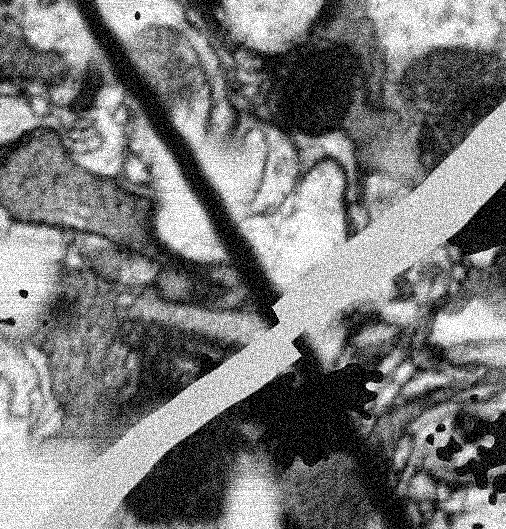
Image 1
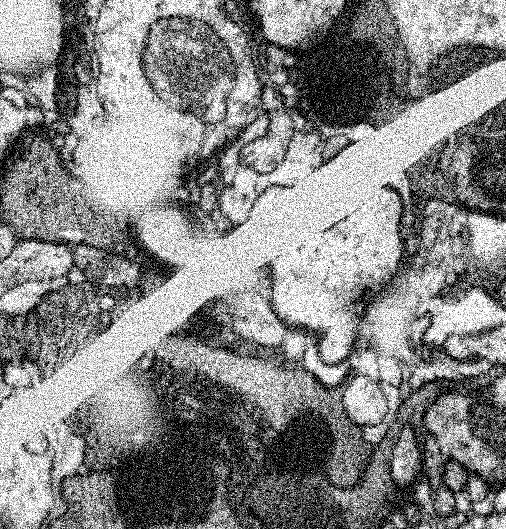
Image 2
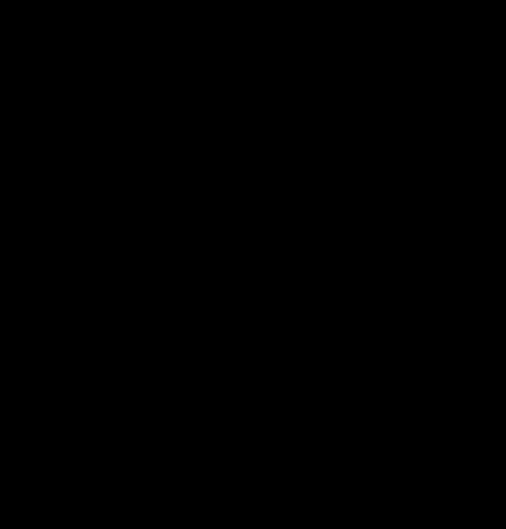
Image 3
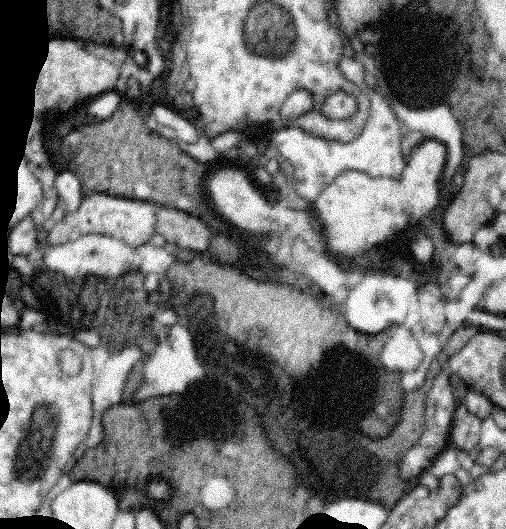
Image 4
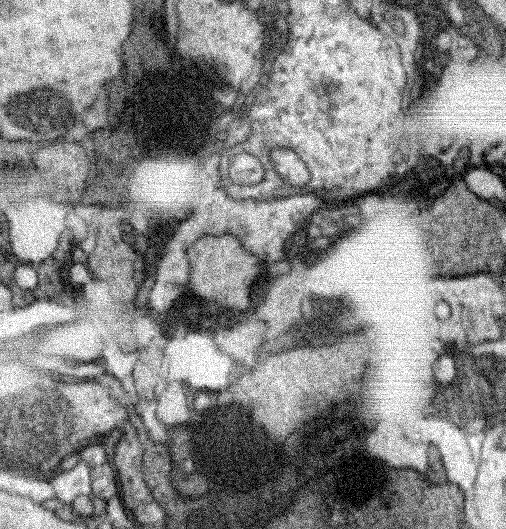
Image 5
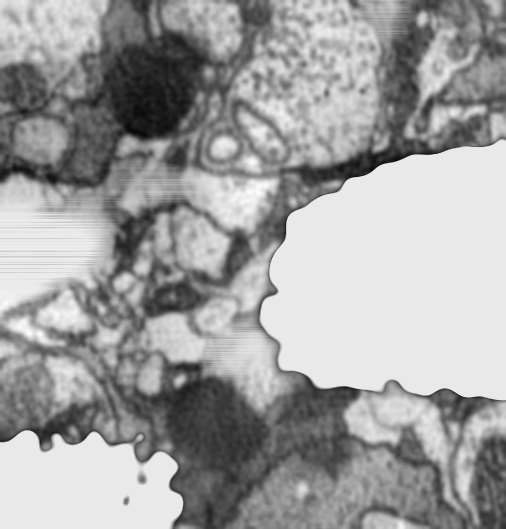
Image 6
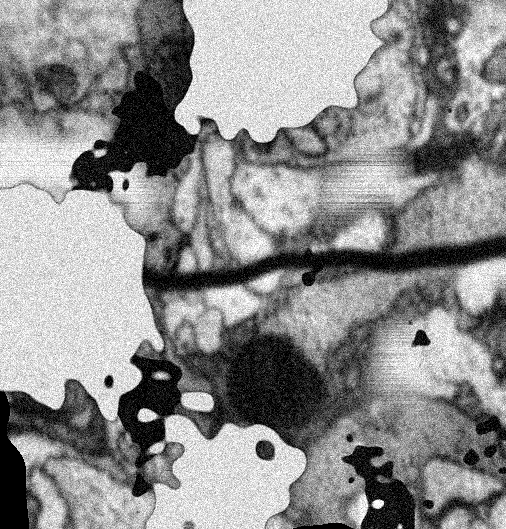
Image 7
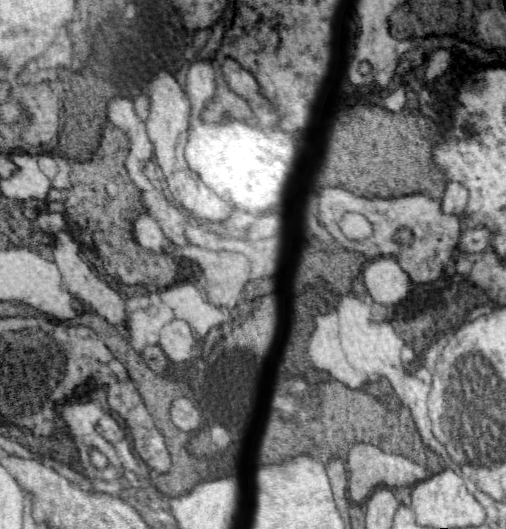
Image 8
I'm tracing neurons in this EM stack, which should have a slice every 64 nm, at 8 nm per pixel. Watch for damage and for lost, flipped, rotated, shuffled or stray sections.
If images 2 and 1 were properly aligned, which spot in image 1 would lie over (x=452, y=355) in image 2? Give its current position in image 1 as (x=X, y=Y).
(x=450, y=360)

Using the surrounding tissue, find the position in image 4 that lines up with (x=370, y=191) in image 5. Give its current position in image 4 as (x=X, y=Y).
(x=219, y=120)

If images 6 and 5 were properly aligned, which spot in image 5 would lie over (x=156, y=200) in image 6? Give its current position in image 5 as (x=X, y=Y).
(x=176, y=224)

